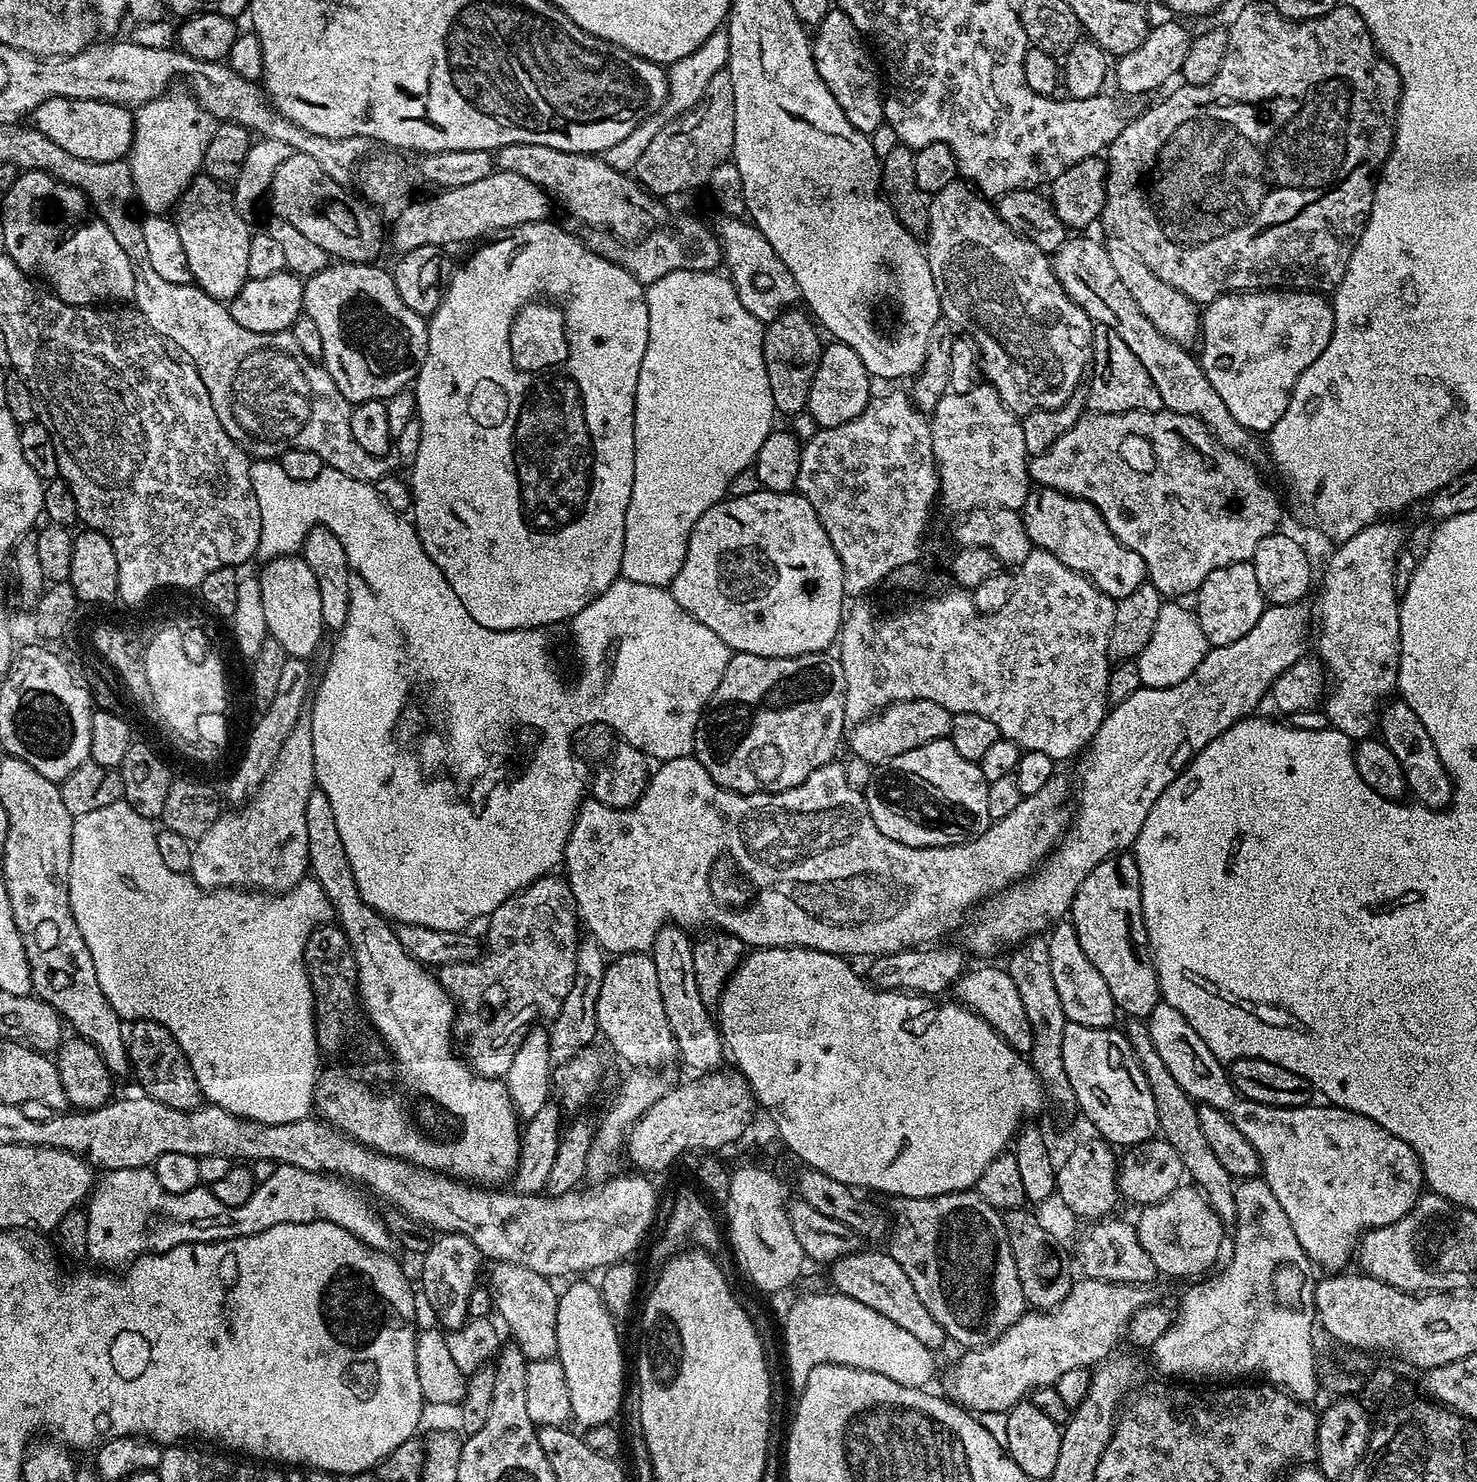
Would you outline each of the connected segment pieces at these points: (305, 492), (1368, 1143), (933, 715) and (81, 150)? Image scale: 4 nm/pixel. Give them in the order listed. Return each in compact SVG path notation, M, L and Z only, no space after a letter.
M253 459L250 478L252 492L260 511L258 552L261 557L264 555L264 558L271 558L295 553L303 545L304 537L310 529L323 526L327 522L328 516L320 516L320 510L316 510L314 506L314 496L310 496L312 488L306 486L306 480L290 478L283 463Z
M1158 1003L1146 1023L1154 1050L1166 1062L1166 1070L1174 1074L1174 1082L1182 1086L1193 1102L1208 1106L1220 1102L1216 1100L1236 1099L1226 1108L1226 1115L1260 1156L1262 1178L1274 1190L1278 1206L1286 1210L1297 1242L1313 1265L1328 1268L1324 1270L1332 1274L1339 1273L1351 1256L1353 1259L1357 1237L1370 1228L1398 1222L1420 1199L1426 1184L1424 1167L1402 1138L1390 1134L1370 1118L1344 1108L1272 1108L1237 1098L1220 1059L1198 1038L1198 1030L1178 1010Z
M903 700L883 709L871 720L865 720L853 731L856 733L852 736L852 752L858 759L872 764L871 766L879 766L898 754L906 754L906 750L914 750L935 740L951 737L952 718L953 713L938 706L938 702Z
M51 97L34 111L34 128L62 149L80 159L108 162L124 160L132 150L133 113L127 107L103 100L74 100Z

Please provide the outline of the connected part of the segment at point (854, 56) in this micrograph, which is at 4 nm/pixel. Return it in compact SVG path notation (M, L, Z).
M833 7L826 14L826 18L822 18L822 22L815 25L810 43L818 74L822 82L826 82L830 94L834 94L838 106L842 106L842 114L846 114L848 121L859 132L873 134L872 132L879 130L880 124L882 128L885 123L882 76L873 53L867 47L860 48L862 37L854 22L850 22L850 18L842 9Z

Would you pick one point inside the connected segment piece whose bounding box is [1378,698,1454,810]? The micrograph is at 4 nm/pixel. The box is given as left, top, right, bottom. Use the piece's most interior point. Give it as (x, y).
(1398, 726)

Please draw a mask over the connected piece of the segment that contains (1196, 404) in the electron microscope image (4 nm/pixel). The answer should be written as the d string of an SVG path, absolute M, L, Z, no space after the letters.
M1084 234L1077 236L1080 236L1077 240L1065 239L1064 245L1054 256L1056 277L1060 285L1066 290L1068 297L1093 322L1102 323L1110 330L1114 330L1118 334L1118 338L1122 338L1122 342L1126 342L1126 346L1130 346L1130 350L1134 350L1134 354L1138 354L1138 362L1142 362L1142 366L1146 366L1146 372L1150 374L1150 378L1158 386L1158 394L1167 411L1186 413L1188 416L1203 419L1225 448L1229 450L1241 449L1241 444L1250 439L1249 433L1226 415L1222 398L1218 398L1214 386L1210 386L1206 374L1200 369L1199 361L1193 355L1191 357L1183 345L1176 344L1173 340L1167 340L1154 326L1154 322L1150 322L1150 318L1146 318L1146 314L1142 314L1138 302L1134 302L1134 298L1130 298L1130 290L1126 290L1126 286L1122 286L1122 278L1118 278L1118 270L1114 270L1114 262L1109 249L1107 247L1105 249L1100 248L1098 241L1087 240Z

